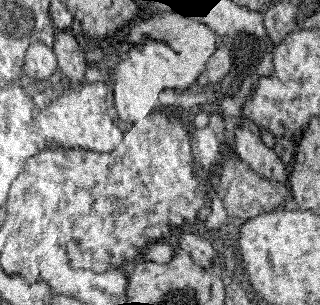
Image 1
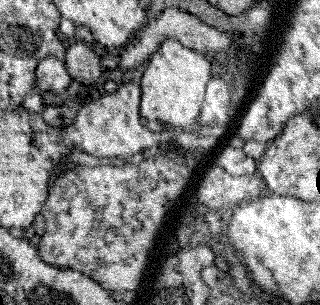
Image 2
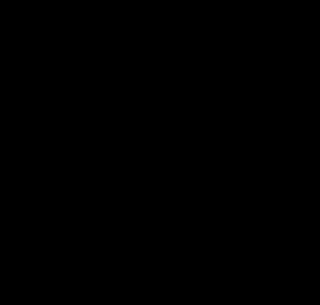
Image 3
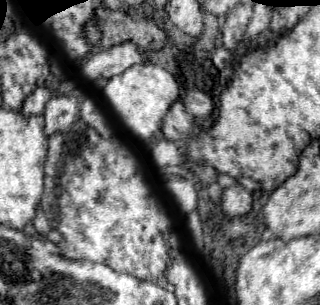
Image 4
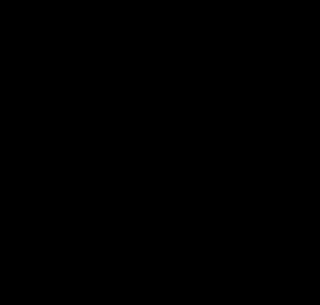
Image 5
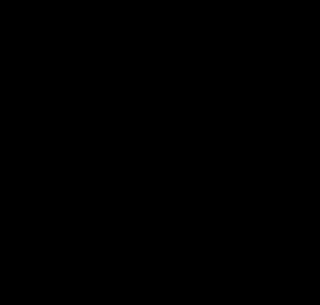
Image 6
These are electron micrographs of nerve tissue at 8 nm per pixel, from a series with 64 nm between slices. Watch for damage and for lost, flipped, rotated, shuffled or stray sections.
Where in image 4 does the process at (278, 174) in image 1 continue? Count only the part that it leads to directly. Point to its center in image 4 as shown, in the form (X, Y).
(238, 203)

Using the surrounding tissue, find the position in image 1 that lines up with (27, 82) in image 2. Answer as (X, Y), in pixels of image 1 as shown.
(17, 62)

